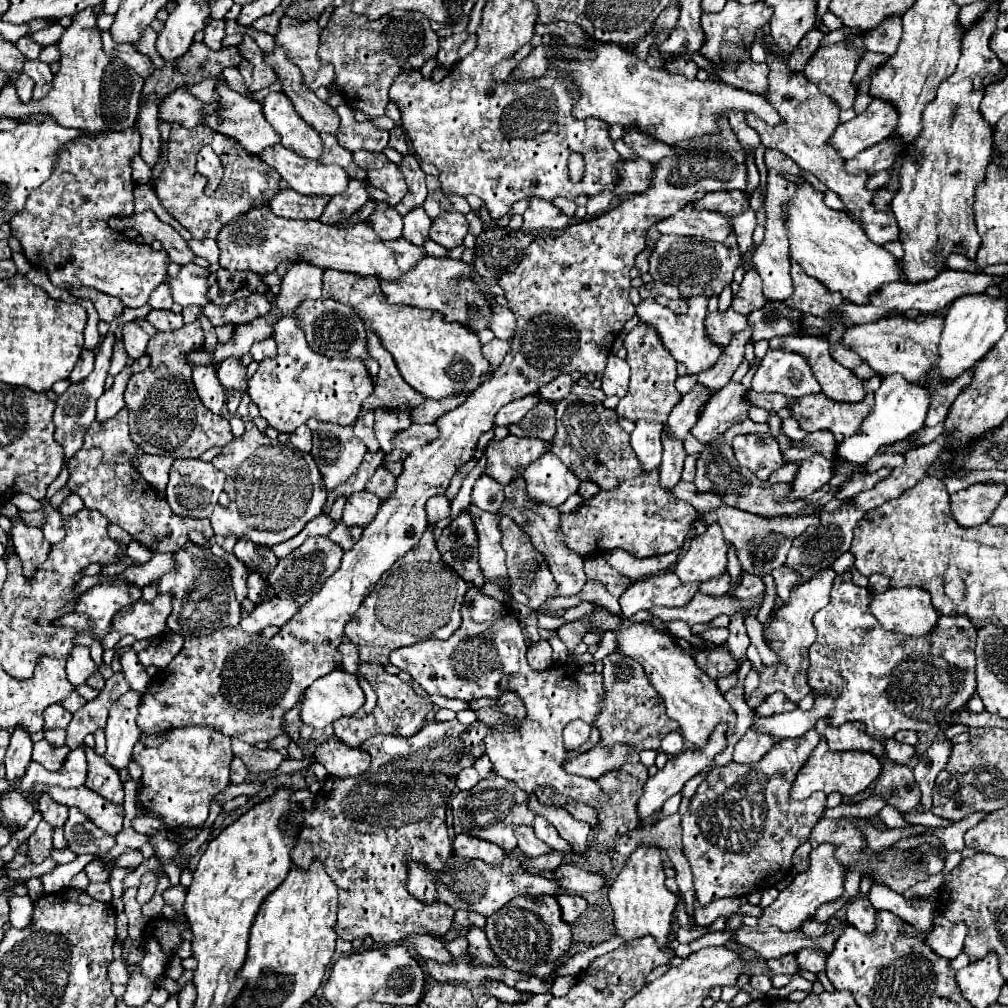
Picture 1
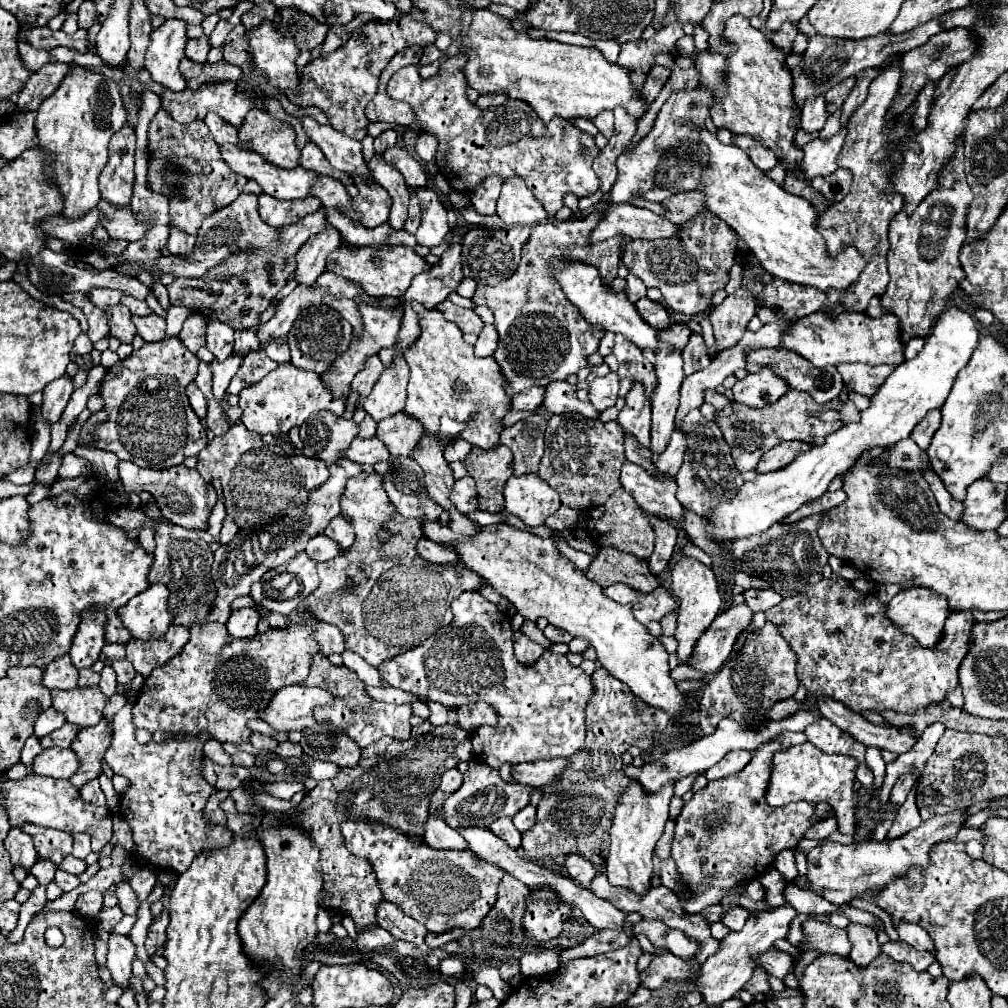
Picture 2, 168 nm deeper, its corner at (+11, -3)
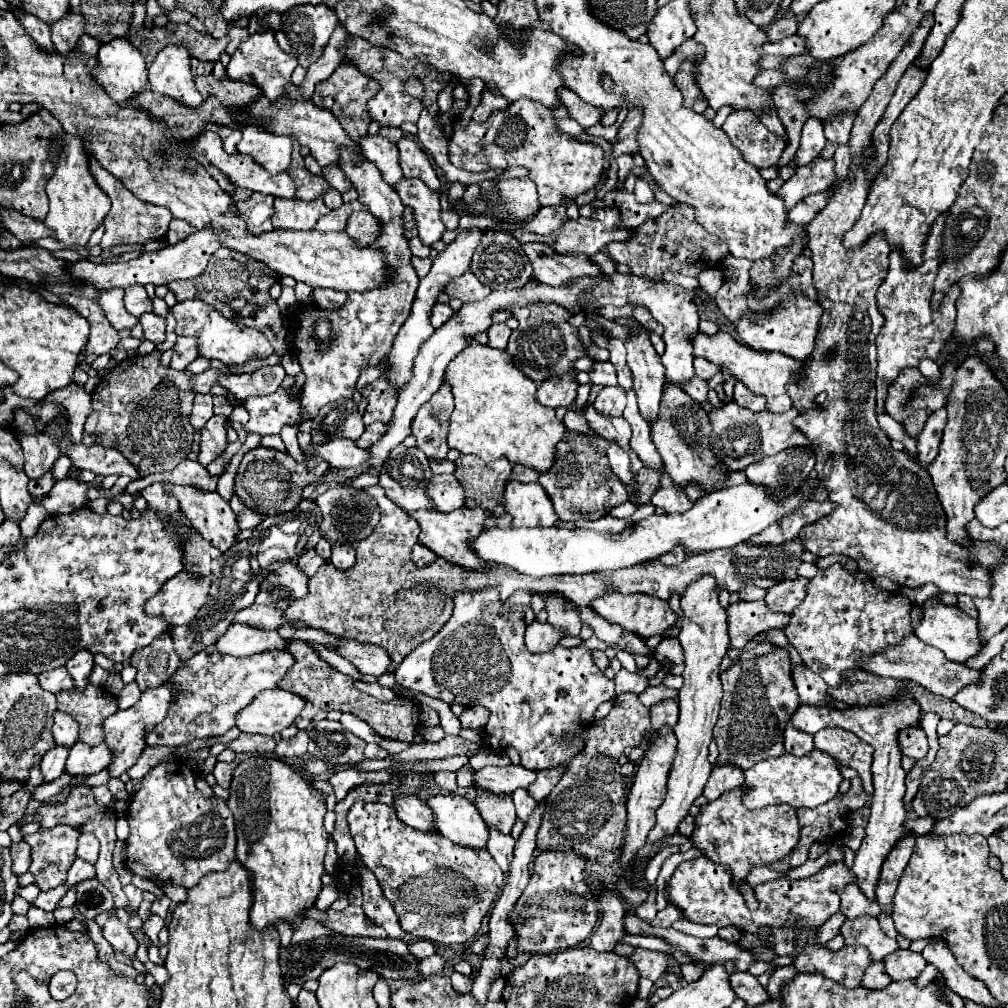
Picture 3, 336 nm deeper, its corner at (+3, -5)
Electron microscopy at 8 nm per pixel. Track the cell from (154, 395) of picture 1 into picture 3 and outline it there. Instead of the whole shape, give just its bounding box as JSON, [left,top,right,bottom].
[84,350,194,474]

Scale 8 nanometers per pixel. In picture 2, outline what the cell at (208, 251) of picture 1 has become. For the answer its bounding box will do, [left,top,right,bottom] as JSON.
[166,228,196,254]

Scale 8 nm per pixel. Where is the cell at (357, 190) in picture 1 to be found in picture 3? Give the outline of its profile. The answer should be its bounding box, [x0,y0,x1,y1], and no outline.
[168,248,288,356]

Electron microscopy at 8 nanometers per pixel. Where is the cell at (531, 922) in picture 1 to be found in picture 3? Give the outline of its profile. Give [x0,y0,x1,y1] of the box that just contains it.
[488,828,516,874]

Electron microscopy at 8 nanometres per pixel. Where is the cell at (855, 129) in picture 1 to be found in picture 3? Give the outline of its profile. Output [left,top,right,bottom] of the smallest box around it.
[776,156,836,210]

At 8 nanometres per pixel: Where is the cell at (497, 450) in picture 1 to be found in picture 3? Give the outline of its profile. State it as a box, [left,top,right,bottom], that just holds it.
[454,456,512,516]

